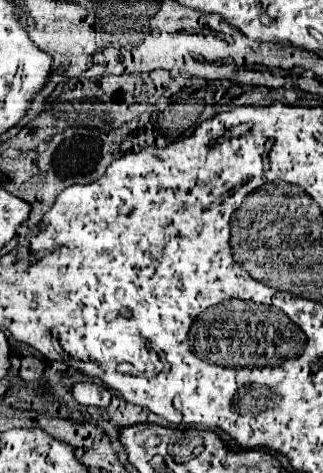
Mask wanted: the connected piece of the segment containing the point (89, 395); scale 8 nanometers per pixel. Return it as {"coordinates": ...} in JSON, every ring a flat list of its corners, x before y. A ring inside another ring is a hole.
{"coordinates":[[82,381,72,385,72,397,76,403,88,403,88,405,100,405,106,407,110,403,110,391,104,385]]}

